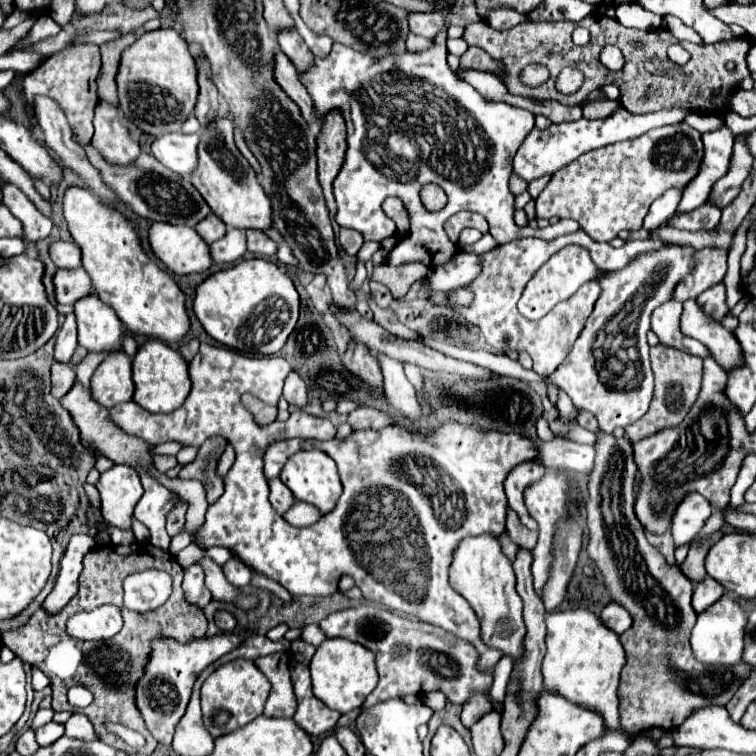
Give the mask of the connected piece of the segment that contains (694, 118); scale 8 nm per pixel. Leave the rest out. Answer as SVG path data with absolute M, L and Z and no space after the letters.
M689 113L683 123L687 123L690 127L697 129L701 134L707 131L718 129L723 121L716 116L699 116L696 113Z

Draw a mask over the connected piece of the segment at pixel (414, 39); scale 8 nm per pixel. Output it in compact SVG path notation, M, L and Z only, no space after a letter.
M409 33L405 45L407 45L409 51L415 51L415 49L425 49L425 47L429 47L431 41L429 41L427 37L421 37L421 35L415 35L415 33Z

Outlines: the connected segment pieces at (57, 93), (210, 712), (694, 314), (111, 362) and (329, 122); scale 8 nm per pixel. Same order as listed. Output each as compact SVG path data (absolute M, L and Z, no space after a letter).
M77 45L63 49L55 55L51 55L47 61L41 63L35 71L27 73L23 79L23 99L29 105L37 93L55 97L55 101L65 109L65 115L69 117L69 125L73 133L77 135L77 141L87 143L91 139L91 121L93 121L93 109L97 105L97 73L101 69L101 57L97 45Z
M235 659L217 667L201 687L201 709L203 723L213 737L227 735L239 727L245 727L249 721L263 713L263 705L269 697L271 683L259 673L253 661Z
M693 299L683 303L679 327L681 333L685 333L687 337L693 337L707 345L715 361L723 369L729 369L729 365L737 365L737 357L741 357L741 349L737 349L737 339L731 331L721 327L721 323L709 321L709 317L701 313L701 307L697 307Z
M121 349L105 357L91 377L91 391L97 401L105 407L131 401L133 379L131 379L131 357Z
M333 111L333 113L329 113L329 117L323 119L323 127L321 127L321 133L317 137L319 183L323 187L323 195L325 195L331 219L335 219L335 213L337 213L337 205L335 205L335 197L333 197L333 179L337 177L337 173L339 173L341 165L343 165L343 157L345 157L345 121L341 121L341 113Z

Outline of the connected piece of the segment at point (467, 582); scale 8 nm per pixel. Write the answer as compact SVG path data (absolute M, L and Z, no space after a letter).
M485 533L485 535L477 535L477 537L465 537L463 541L459 541L459 545L453 551L453 561L449 567L449 585L459 595L463 595L469 601L469 605L473 607L473 611L477 613L477 617L481 621L481 631L483 631L485 643L501 649L505 655L507 653L513 655L513 659L517 661L521 657L521 641L525 637L525 625L523 625L523 617L521 617L521 597L515 591L515 573L513 573L511 561L501 551L497 537Z

